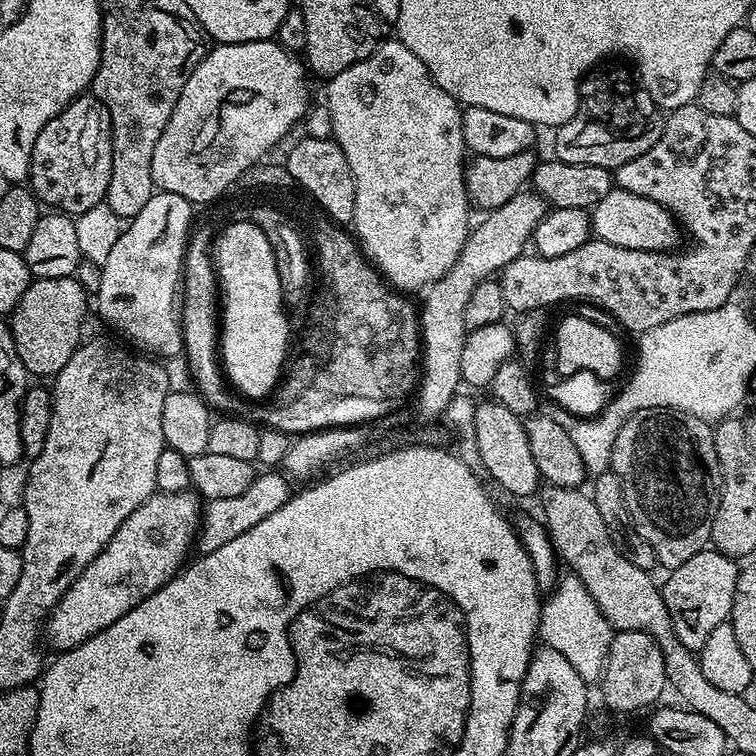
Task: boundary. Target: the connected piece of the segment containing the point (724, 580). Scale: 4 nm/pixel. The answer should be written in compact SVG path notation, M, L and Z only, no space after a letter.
M705 550L694 554L694 558L686 558L682 566L671 569L665 576L668 577L662 580L662 591L674 634L678 634L682 646L699 653L700 648L706 646L710 633L732 615L734 590L740 577L737 561L721 552Z

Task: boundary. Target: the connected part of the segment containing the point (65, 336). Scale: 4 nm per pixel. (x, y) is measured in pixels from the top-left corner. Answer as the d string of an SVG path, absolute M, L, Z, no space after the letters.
M75 275L62 278L36 278L32 285L22 294L22 302L10 314L12 337L14 338L14 350L18 350L18 358L22 358L22 366L28 371L29 377L48 376L55 378L70 362L74 350L80 347L82 337L80 331L84 328L84 315L90 312L90 298L82 290L82 286L76 281Z

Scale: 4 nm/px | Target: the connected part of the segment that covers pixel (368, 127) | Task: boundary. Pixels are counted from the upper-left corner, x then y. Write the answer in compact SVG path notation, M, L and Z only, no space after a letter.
M399 38L384 40L373 47L362 62L346 66L342 74L327 81L324 100L328 103L331 139L346 154L354 174L354 218L351 227L367 259L397 290L427 289L454 266L468 241L470 201L464 185L466 149L462 138L461 105L426 70L422 58Z

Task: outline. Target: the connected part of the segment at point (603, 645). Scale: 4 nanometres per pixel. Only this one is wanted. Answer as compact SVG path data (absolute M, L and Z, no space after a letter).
M561 575L550 595L552 597L543 601L540 610L539 639L547 647L558 650L558 654L562 654L562 658L566 658L566 662L578 670L585 682L599 681L600 675L604 673L604 664L608 661L610 642L614 635L612 623L604 617L602 610L598 610L594 598L590 598L590 590L586 590L577 576Z

